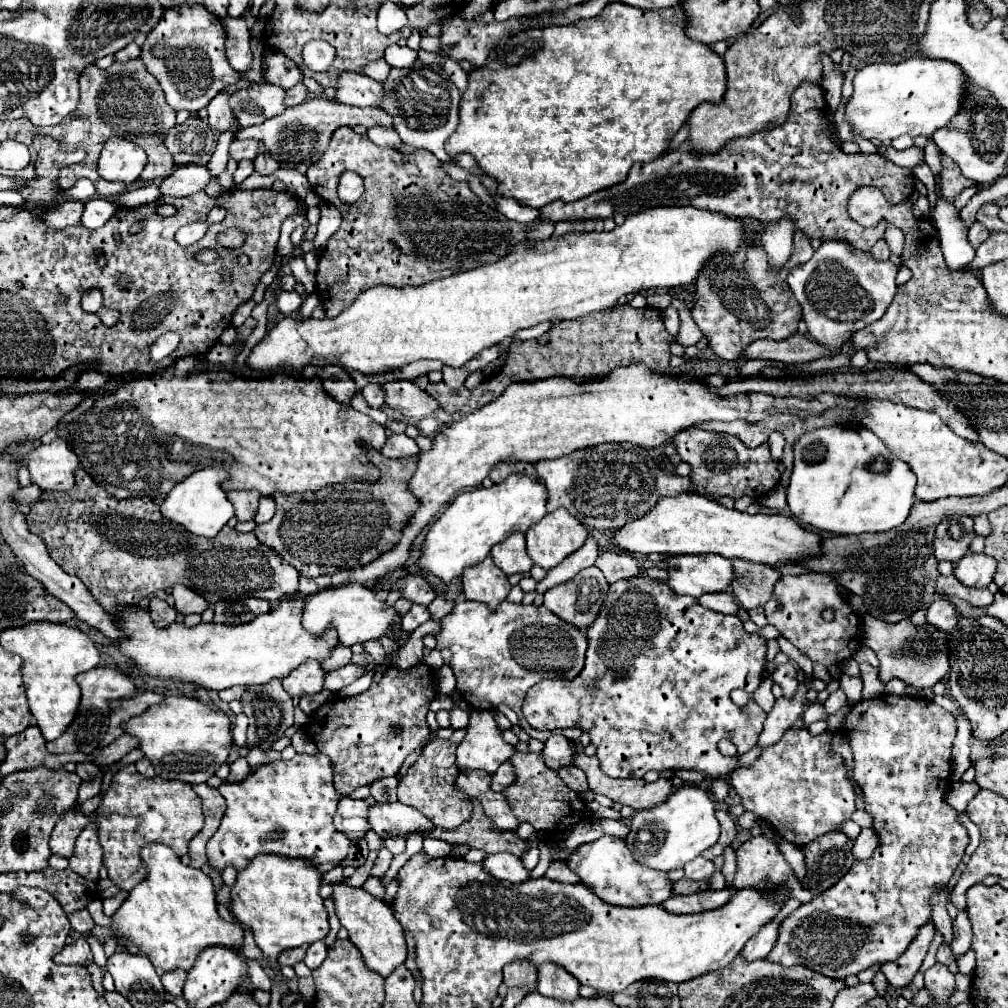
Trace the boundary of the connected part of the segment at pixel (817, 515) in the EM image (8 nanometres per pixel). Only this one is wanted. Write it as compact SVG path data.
M834 425L804 433L794 443L794 469L788 485L788 507L802 523L836 535L882 533L902 525L916 503L916 477L898 457L888 453L888 447L868 429L860 425Z

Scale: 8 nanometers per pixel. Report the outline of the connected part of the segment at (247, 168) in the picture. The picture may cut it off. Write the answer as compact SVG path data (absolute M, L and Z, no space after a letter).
M240 161L238 163L236 173L234 173L234 181L236 181L236 185L240 185L246 177L250 177L254 173L254 165L250 163L250 161Z

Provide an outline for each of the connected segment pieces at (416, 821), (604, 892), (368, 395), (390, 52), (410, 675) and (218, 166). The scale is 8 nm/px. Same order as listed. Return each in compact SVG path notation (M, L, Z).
M376 803L370 807L368 821L380 837L408 839L414 833L426 833L434 829L434 823L420 811L402 803Z
M600 837L594 843L580 845L576 853L572 853L572 861L568 861L568 867L598 897L602 897L612 905L624 905L624 907L642 907L650 903L660 905L672 895L674 889L674 883L668 879L668 873L640 865L624 845L624 839L618 837Z
M368 383L364 389L362 389L362 395L366 399L366 403L372 407L372 409L380 409L384 405L384 393L380 389L380 383Z
M390 45L384 55L390 67L408 67L416 61L416 57L418 57L416 51L412 51L410 47L402 47L402 45Z
M416 665L412 669L400 671L388 667L382 681L374 683L366 693L348 697L344 701L326 701L318 707L306 725L306 733L316 743L318 751L328 755L334 765L334 787L340 795L350 795L356 787L370 785L384 777L394 777L402 767L404 759L430 737L430 727L426 723L426 713L436 697L436 677L426 665Z
M220 133L218 141L216 141L216 149L210 157L208 163L208 171L212 173L212 177L218 177L222 171L226 171L226 163L228 163L228 147L232 143L234 133Z

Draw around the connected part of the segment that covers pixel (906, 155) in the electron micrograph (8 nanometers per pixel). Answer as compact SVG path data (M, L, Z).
M880 147L880 153L900 167L918 167L924 161L924 151L920 147L910 147L904 151L896 151L892 147L888 147L888 149Z

